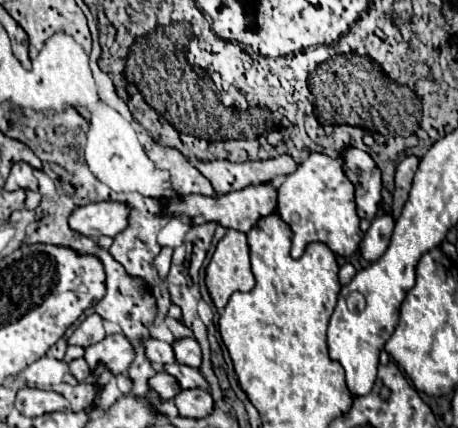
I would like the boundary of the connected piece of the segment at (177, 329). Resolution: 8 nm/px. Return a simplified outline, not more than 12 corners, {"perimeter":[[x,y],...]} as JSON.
{"perimeter":[[166,317],[176,339],[193,337],[191,330],[179,320]]}

